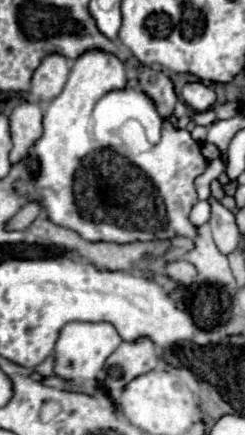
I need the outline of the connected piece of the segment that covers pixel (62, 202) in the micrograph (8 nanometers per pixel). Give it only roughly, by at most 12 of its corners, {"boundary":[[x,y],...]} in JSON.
{"boundary":[[88,49],[44,109],[28,175],[88,241],[194,237],[188,131],[136,119],[104,147],[94,103],[124,63]]}

